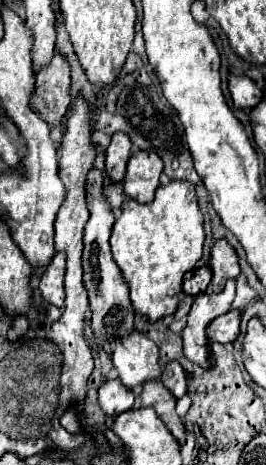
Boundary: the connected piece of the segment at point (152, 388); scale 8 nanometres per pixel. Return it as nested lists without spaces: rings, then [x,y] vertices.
[[[148,381],[142,391],[142,407],[152,407],[158,417],[166,423],[170,433],[176,437],[180,445],[186,441],[186,427],[182,419],[176,415],[176,397],[160,383],[160,381]]]

